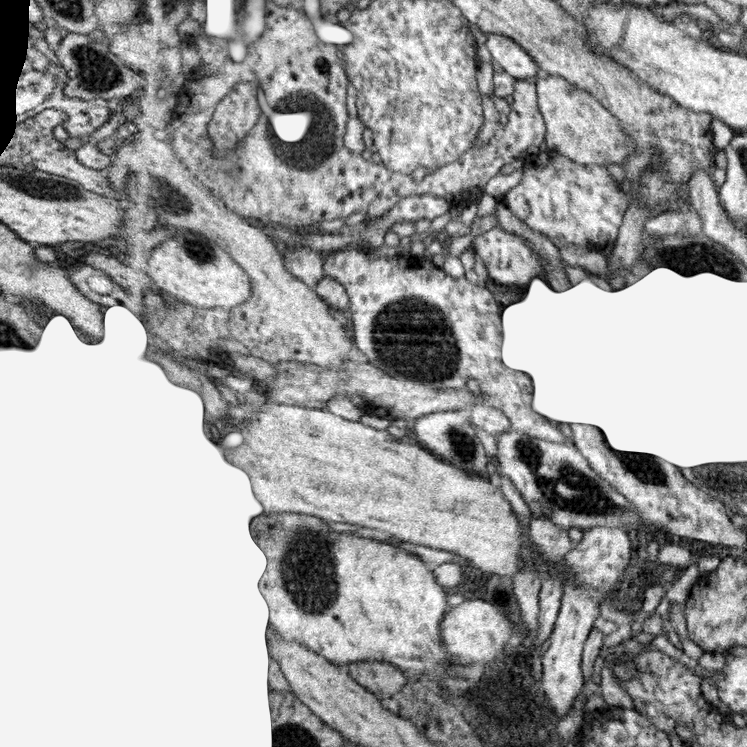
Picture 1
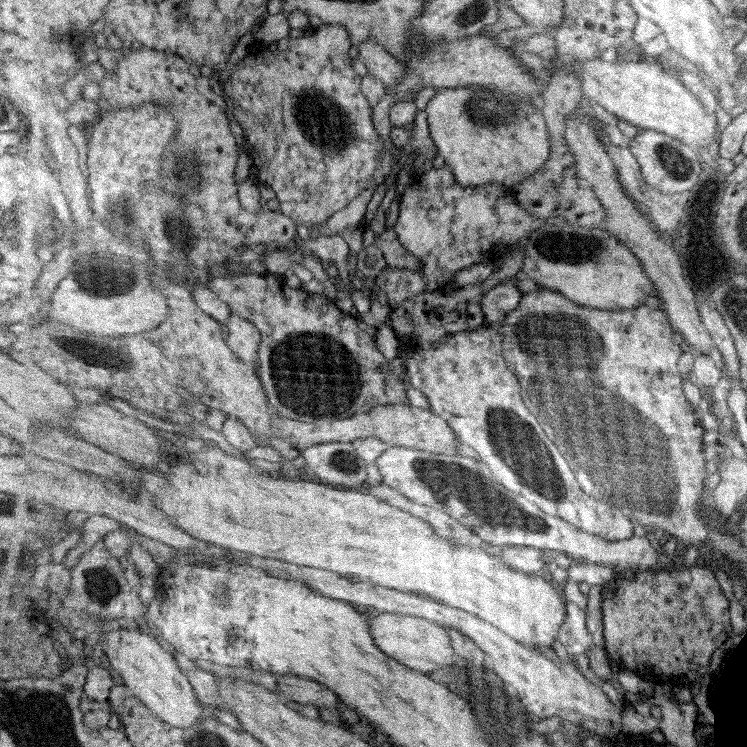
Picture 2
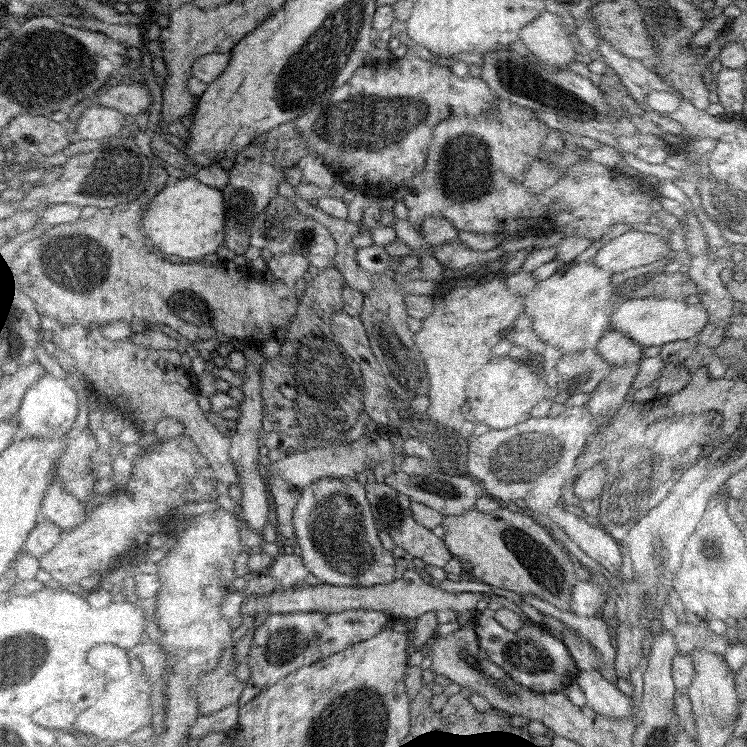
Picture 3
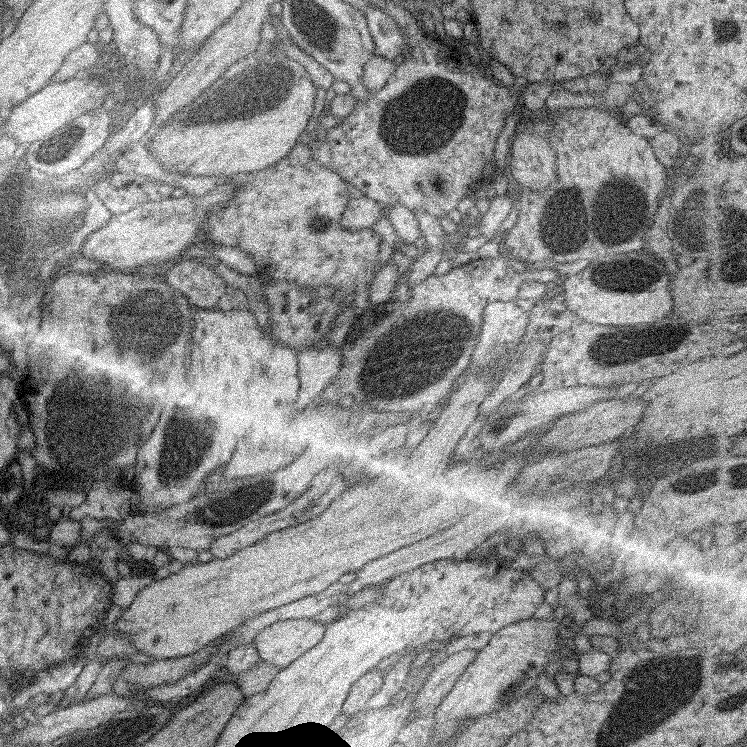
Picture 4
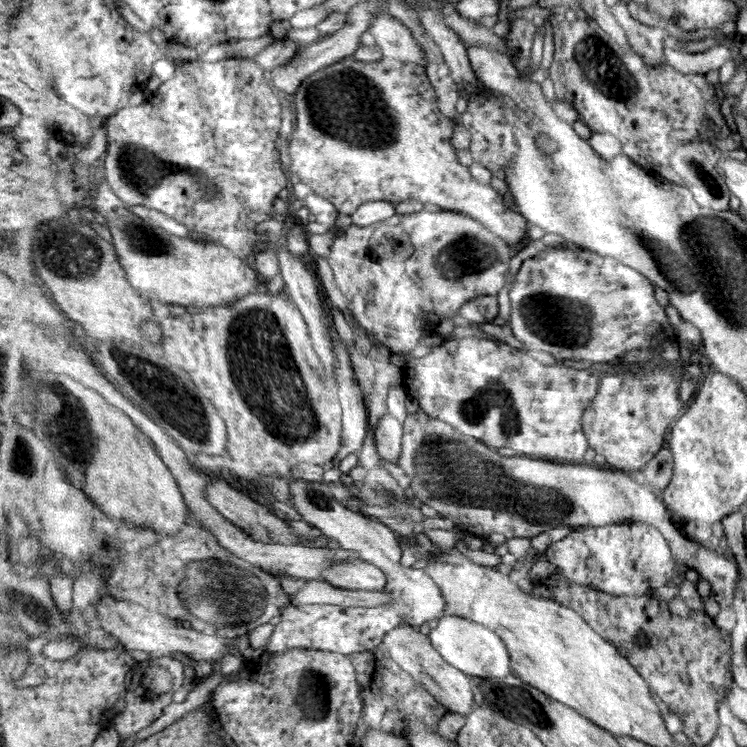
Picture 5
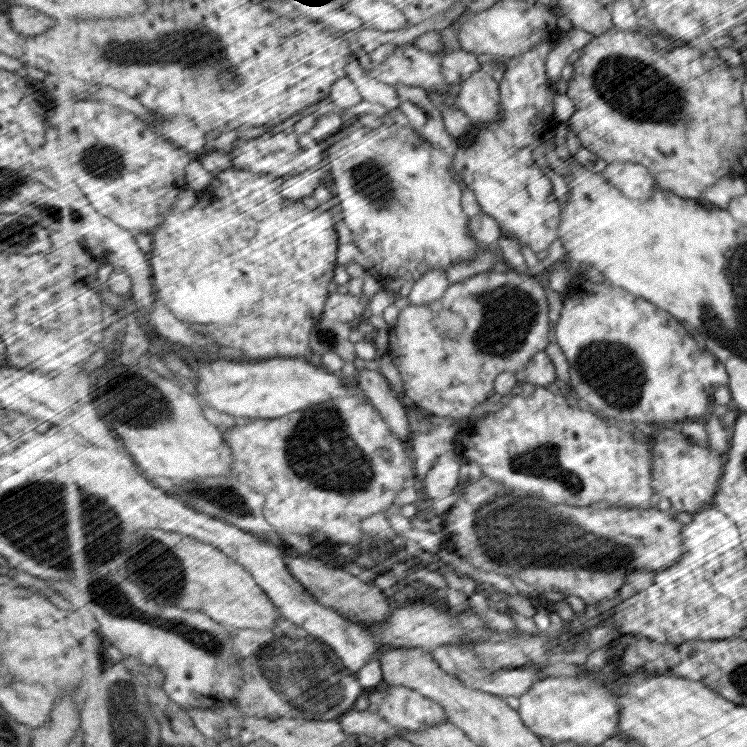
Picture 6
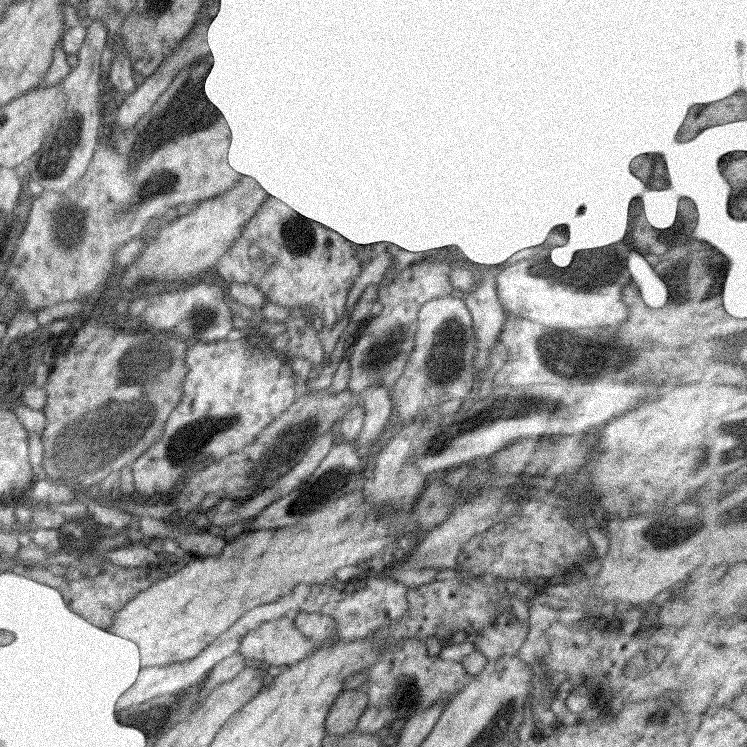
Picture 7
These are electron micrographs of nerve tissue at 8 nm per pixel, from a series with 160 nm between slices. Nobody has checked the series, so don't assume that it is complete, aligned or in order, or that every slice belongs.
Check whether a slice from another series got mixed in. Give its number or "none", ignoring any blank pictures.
3

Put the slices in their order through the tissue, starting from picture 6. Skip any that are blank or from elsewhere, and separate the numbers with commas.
6, 5, 7, 4, 2, 1

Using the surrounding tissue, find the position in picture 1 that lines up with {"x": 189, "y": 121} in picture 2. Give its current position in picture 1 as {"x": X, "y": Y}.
{"x": 312, "y": 79}

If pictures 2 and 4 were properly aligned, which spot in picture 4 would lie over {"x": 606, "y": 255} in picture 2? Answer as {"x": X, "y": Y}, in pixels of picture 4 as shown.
{"x": 113, "y": 230}

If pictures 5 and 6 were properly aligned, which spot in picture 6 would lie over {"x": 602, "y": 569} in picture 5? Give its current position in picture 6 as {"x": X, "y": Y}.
{"x": 684, "y": 616}

